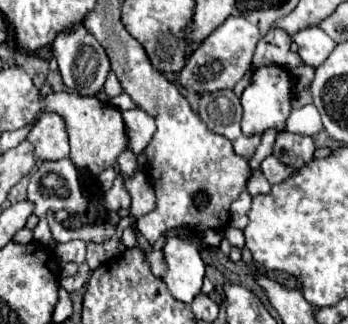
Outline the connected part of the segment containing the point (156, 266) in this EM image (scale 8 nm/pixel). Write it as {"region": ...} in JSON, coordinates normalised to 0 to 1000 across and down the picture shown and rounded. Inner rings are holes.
{"region":[[[434,772],[434,778],[422,778],[422,796],[428,796],[428,815],[434,815],[440,846],[468,858],[474,852],[474,833],[480,833],[474,802],[468,802],[468,778],[463,772]]]}

